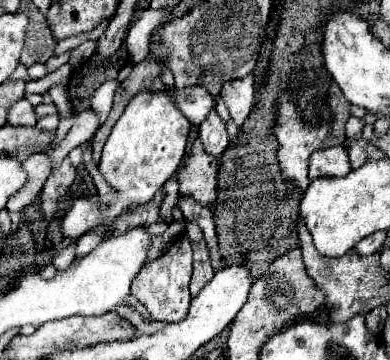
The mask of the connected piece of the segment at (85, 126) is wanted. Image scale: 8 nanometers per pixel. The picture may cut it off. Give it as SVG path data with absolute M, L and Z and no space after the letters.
M91 108L77 112L75 114L75 122L73 122L71 130L67 132L67 136L63 138L63 142L57 148L53 148L51 152L47 152L49 158L53 160L53 166L57 166L81 142L91 140L93 134L97 132L97 128L99 128L99 116L97 116L97 112L93 112Z

